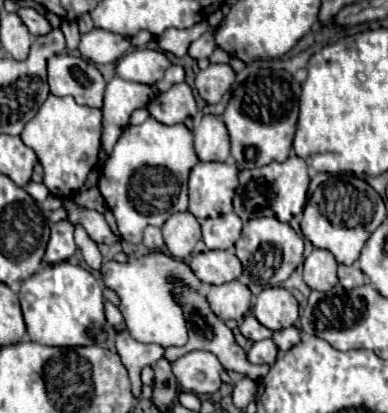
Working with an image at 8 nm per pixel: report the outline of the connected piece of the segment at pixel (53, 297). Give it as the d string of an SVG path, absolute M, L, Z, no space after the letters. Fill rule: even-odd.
M68 261L58 265L44 265L30 279L22 281L18 297L26 331L32 341L52 347L102 345L106 341L102 283L80 265Z

